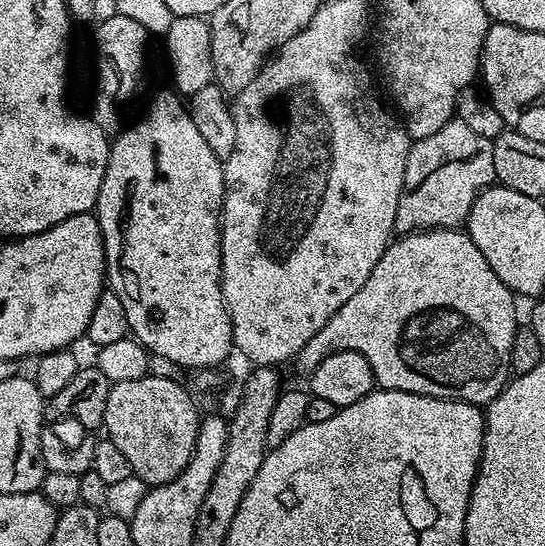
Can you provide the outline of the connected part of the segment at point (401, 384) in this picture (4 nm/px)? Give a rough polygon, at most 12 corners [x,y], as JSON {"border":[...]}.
{"border":[[461,228],[390,243],[291,364],[487,406],[513,291]]}

